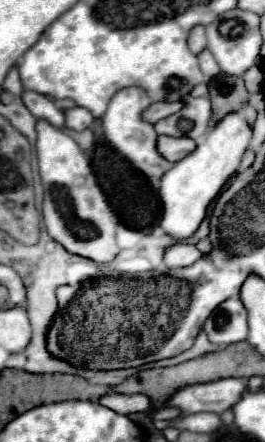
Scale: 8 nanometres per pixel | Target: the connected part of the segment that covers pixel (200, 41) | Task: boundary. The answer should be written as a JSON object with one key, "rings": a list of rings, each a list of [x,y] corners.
{"rings":[[[195,26],[195,28],[191,30],[191,36],[189,36],[189,50],[191,50],[193,54],[201,54],[205,48],[207,48],[205,28],[203,28],[203,26]]]}

